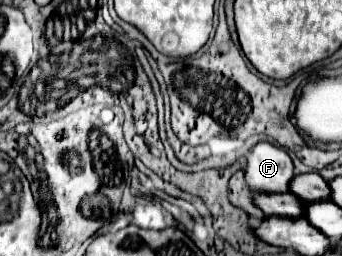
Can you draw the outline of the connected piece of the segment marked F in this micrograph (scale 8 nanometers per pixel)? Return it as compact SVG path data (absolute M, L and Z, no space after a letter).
M259 141L247 155L245 183L253 191L287 193L293 175L293 163L287 151L269 141Z

